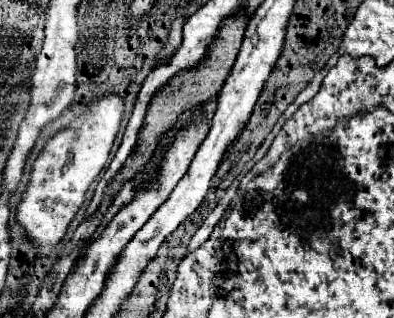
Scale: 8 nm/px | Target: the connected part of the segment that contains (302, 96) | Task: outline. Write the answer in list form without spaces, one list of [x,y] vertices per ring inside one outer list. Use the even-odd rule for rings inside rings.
[[[327,67],[321,69],[321,71],[313,77],[313,81],[311,81],[311,83],[309,83],[309,85],[307,85],[299,95],[297,95],[297,99],[295,99],[295,101],[289,105],[289,109],[283,113],[283,121],[287,121],[287,119],[289,119],[289,117],[291,117],[291,115],[293,115],[293,113],[303,105],[303,103],[307,103],[307,101],[311,101],[311,99],[315,97],[315,93],[319,91],[321,81],[323,81],[323,77],[325,77],[325,71],[327,71]]]

